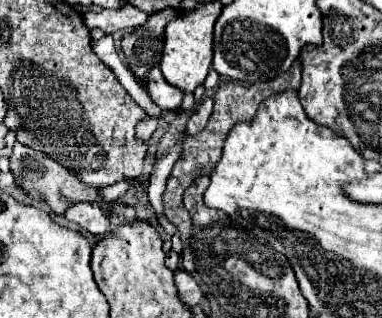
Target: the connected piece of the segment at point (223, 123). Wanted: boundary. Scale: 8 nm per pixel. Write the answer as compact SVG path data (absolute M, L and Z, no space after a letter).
M295 62L291 66L291 70L287 74L281 74L269 82L257 82L253 86L241 86L239 82L223 82L221 88L217 90L217 94L213 96L215 100L215 108L213 108L213 114L207 122L207 126L195 134L195 136L187 136L183 140L183 152L181 152L181 158L175 162L175 166L171 168L171 174L167 178L167 188L163 192L163 208L165 208L165 216L169 218L171 224L175 224L181 232L181 240L185 244L183 248L183 254L181 254L181 264L187 272L193 272L193 254L191 254L191 248L189 248L189 236L191 236L191 220L189 220L189 212L185 210L183 206L183 192L185 188L191 184L191 180L195 178L197 170L205 170L205 174L209 174L215 166L215 160L219 160L221 156L221 148L223 148L223 142L225 142L225 134L231 130L233 124L241 122L241 120L251 120L255 116L255 110L259 108L259 104L271 96L273 92L281 92L281 90L287 90L287 88L299 88L301 84L301 66L299 62Z

